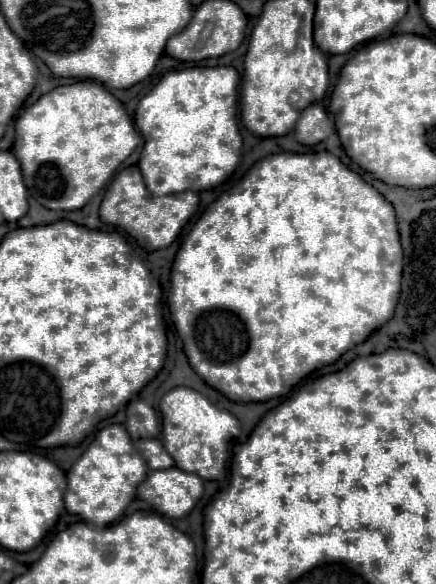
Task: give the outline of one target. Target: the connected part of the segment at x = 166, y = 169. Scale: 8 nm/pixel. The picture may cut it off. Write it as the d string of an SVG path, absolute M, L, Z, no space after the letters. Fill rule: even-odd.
M190 67L162 75L156 87L136 107L136 127L144 135L144 149L138 161L146 187L152 195L180 191L204 191L224 183L236 169L242 137L236 123L238 71L234 67Z

